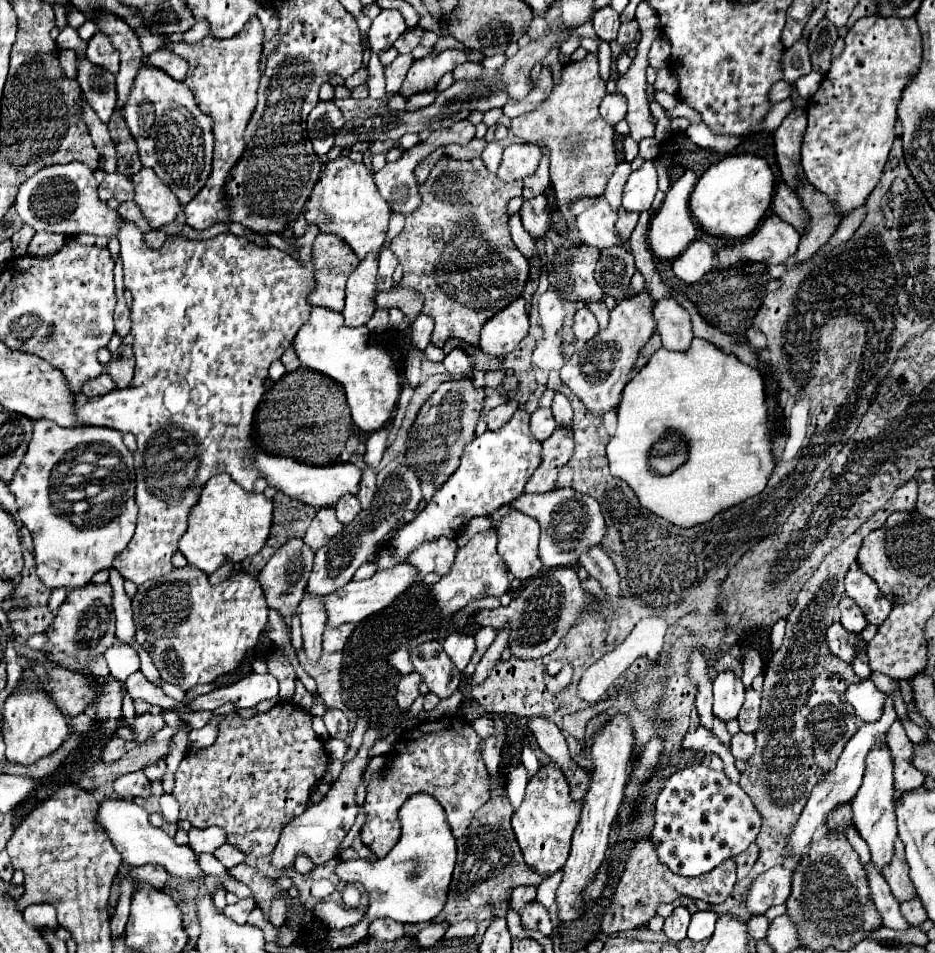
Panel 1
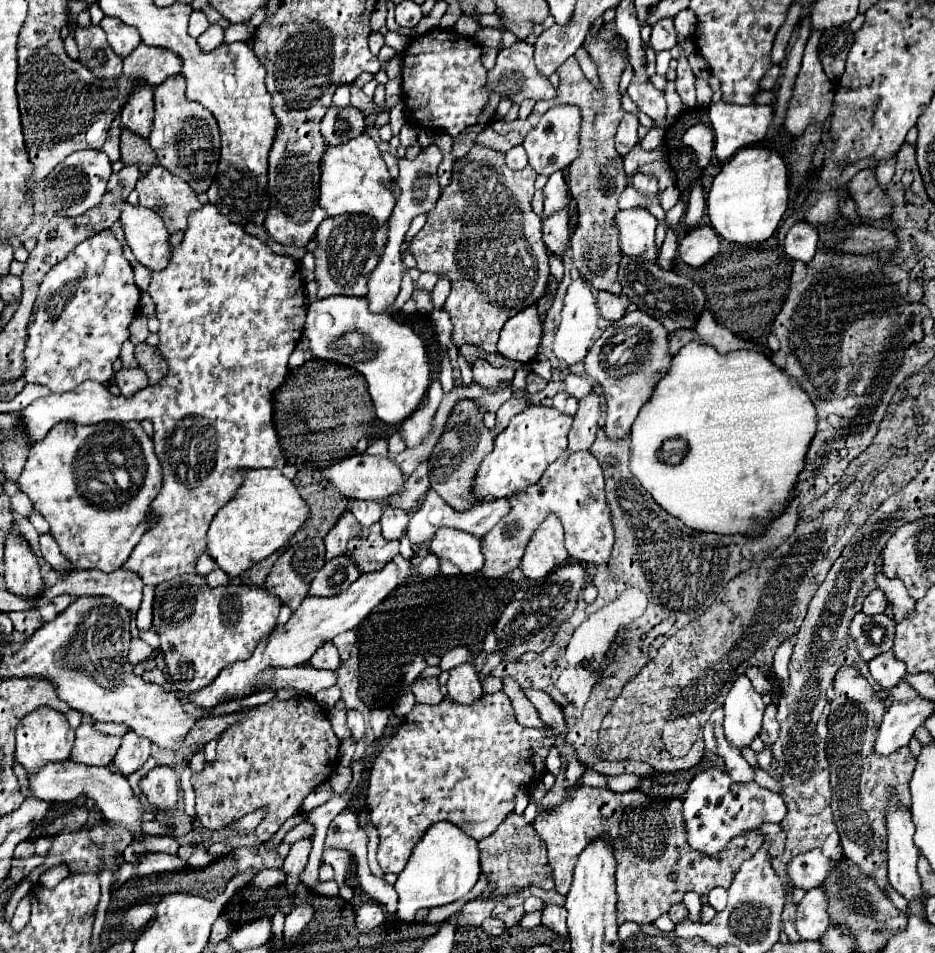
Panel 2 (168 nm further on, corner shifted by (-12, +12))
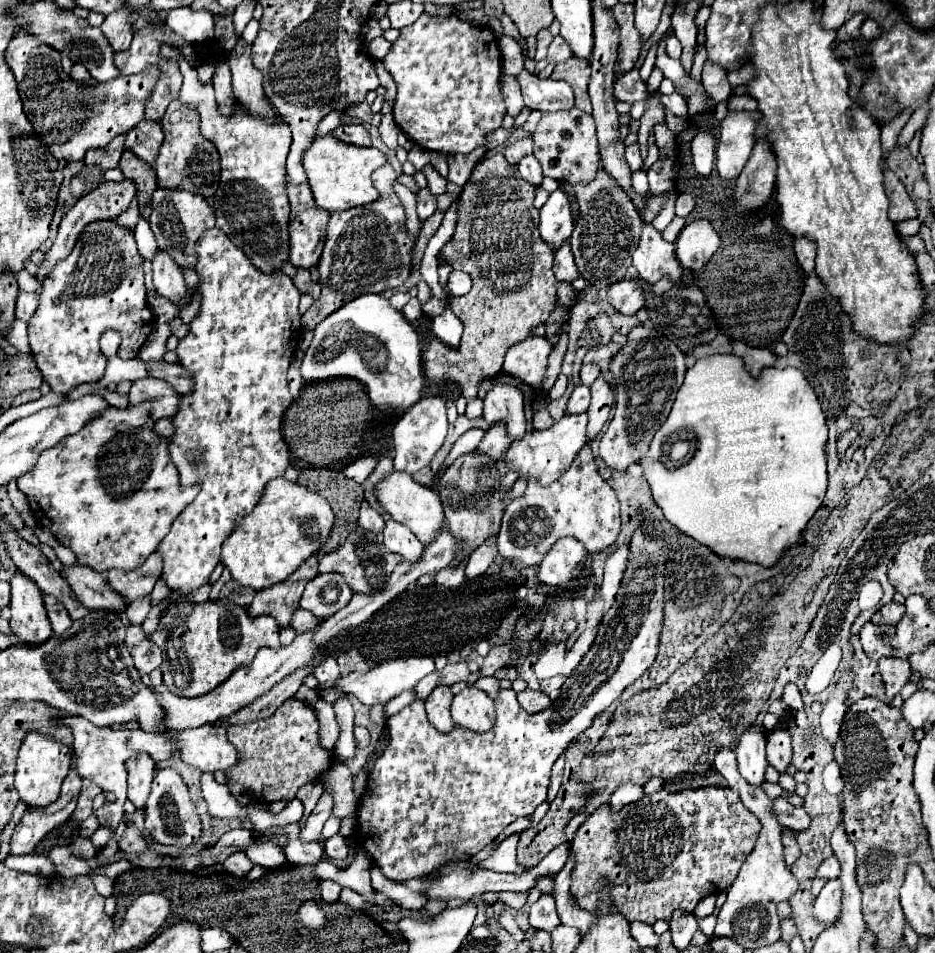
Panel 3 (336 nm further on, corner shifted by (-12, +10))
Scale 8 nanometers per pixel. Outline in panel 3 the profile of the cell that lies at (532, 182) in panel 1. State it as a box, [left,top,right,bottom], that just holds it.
[539,190,573,252]

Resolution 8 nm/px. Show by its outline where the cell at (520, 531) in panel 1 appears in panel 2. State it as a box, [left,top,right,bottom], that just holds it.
[521,514,569,580]

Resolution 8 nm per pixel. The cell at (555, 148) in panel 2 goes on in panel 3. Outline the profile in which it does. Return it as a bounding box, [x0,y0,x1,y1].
[533,108,601,186]

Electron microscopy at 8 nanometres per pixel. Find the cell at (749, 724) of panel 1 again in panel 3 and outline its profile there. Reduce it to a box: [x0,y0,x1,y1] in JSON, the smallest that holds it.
[767,730,793,774]

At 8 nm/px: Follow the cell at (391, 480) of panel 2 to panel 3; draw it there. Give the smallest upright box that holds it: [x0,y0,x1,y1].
[377,472,445,544]

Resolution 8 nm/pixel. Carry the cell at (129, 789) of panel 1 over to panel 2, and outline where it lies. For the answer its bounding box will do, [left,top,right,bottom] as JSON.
[139,766,179,810]

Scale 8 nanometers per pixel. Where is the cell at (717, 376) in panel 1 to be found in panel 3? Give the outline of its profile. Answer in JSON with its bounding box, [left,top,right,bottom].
[643,354,829,568]

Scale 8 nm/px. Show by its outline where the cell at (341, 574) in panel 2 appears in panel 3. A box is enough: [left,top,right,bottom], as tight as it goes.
[301,574,353,618]

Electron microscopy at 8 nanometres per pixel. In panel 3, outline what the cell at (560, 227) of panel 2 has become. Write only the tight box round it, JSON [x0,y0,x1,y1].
[553,244,579,282]

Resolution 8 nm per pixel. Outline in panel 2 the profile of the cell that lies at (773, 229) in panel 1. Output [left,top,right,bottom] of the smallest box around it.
[785,222,819,262]

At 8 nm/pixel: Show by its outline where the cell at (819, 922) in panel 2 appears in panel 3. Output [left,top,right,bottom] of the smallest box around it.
[813,880,843,924]

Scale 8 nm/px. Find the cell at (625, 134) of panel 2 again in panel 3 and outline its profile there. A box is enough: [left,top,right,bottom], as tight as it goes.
[625,144,643,170]

